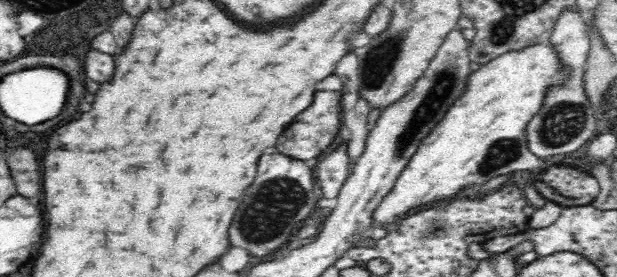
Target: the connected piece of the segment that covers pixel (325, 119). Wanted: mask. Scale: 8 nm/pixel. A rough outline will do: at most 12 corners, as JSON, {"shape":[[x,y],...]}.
{"shape":[[318,90],[314,104],[273,151],[318,158],[340,131],[345,90]]}

